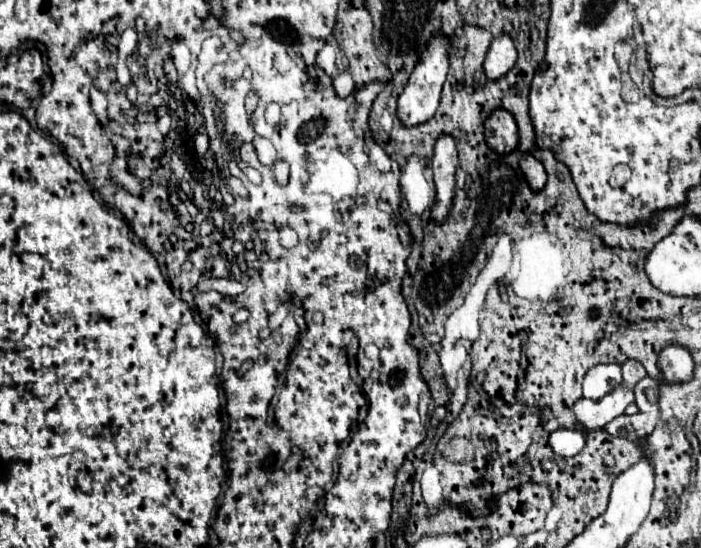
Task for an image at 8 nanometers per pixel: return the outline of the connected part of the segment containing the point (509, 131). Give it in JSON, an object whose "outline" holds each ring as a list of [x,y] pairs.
{"outline":[[[505,109],[491,111],[491,115],[485,119],[485,141],[493,151],[501,155],[517,149],[519,143],[517,123],[509,111]]]}

